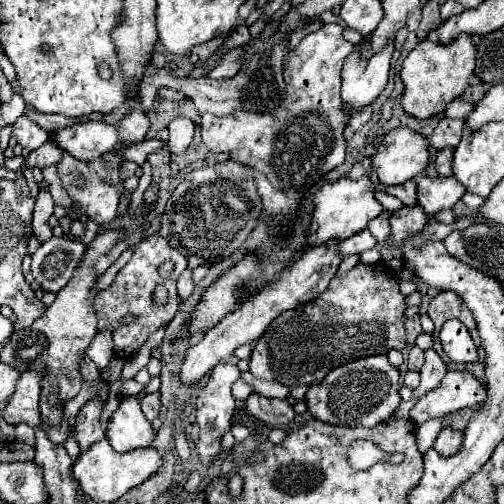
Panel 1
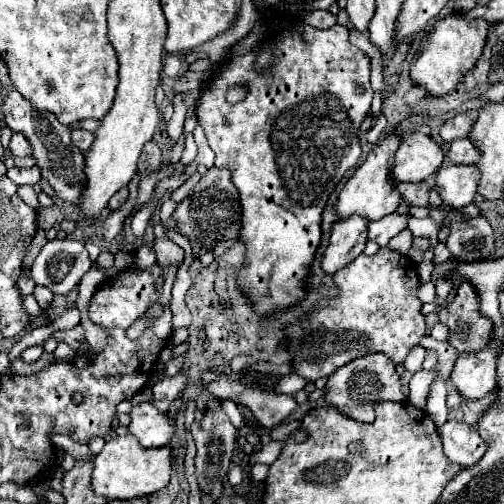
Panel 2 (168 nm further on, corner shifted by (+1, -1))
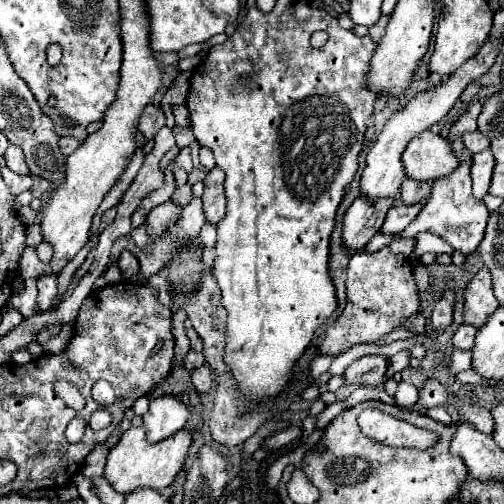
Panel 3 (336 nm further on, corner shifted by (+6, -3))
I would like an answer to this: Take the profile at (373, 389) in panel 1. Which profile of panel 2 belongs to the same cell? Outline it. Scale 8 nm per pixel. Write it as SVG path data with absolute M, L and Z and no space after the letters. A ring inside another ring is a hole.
M367 354L363 358L349 362L347 366L329 376L325 400L343 412L347 410L345 414L359 422L373 422L375 412L359 412L359 408L363 404L373 404L377 400L403 400L401 378L395 372L395 364L389 358L385 358L385 354Z

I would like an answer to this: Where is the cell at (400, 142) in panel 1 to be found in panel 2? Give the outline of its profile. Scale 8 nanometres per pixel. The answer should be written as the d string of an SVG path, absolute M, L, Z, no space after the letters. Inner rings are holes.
M409 132L393 162L393 178L397 182L423 182L427 176L435 174L445 156L437 142L421 132Z

